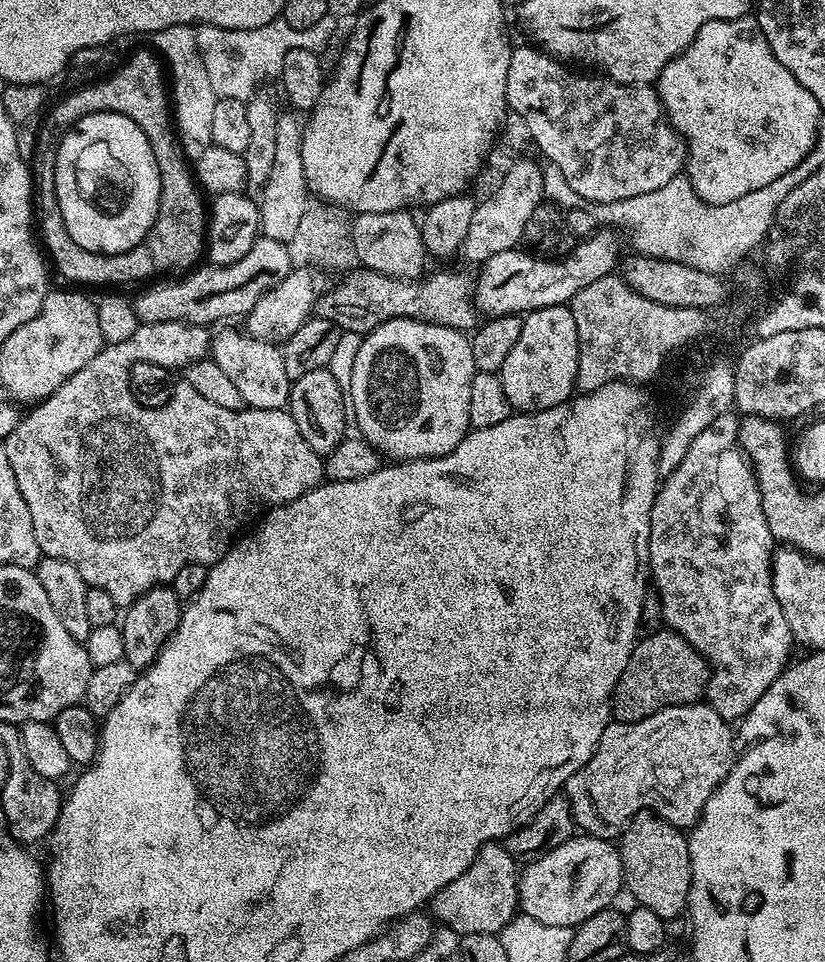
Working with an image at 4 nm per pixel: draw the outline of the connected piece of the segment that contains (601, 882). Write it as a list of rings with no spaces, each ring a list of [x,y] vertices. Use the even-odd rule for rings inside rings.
[[[576,834],[562,846],[523,865],[519,873],[519,911],[546,926],[575,929],[590,914],[609,907],[622,892],[623,883],[619,847],[611,840]]]

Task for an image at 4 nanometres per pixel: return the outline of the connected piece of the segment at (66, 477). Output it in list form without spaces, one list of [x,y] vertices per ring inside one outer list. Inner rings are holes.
[[[154,322],[141,324],[126,338],[126,342],[110,344],[100,349],[100,353],[78,374],[74,374],[54,394],[31,409],[32,412],[21,419],[20,424],[3,437],[2,447],[6,450],[6,458],[10,458],[10,470],[14,470],[14,478],[18,482],[18,490],[22,490],[22,498],[26,498],[26,506],[30,506],[30,519],[34,522],[34,535],[38,538],[38,546],[44,556],[62,558],[70,562],[82,574],[89,588],[106,590],[110,598],[114,598],[117,606],[132,604],[146,590],[157,586],[167,585],[187,564],[213,565],[221,560],[228,549],[237,539],[240,527],[251,516],[259,517],[265,510],[277,508],[280,504],[288,504],[306,494],[317,484],[321,483],[324,476],[324,466],[321,453],[310,450],[306,438],[298,434],[298,426],[294,426],[294,418],[284,408],[249,408],[247,406],[234,410],[226,410],[226,406],[214,406],[214,402],[202,398],[194,386],[187,382],[177,383],[170,402],[161,408],[143,408],[130,394],[128,375],[130,366],[134,362],[158,362],[158,366],[166,366],[173,370],[183,370],[196,360],[203,360],[210,352],[210,332],[203,324],[183,324],[182,322]]]

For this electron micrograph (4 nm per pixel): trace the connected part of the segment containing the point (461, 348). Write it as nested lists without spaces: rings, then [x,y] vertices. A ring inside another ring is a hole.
[[[398,318],[385,324],[379,324],[372,332],[363,337],[364,340],[356,348],[356,357],[352,360],[352,377],[346,380],[346,396],[354,406],[354,428],[364,441],[380,453],[381,457],[392,462],[405,460],[428,460],[431,456],[445,456],[453,452],[462,442],[462,438],[468,435],[470,425],[470,382],[476,373],[474,366],[474,354],[472,353],[472,341],[465,333],[457,328],[447,328],[441,324],[427,324],[424,320],[407,320]]]

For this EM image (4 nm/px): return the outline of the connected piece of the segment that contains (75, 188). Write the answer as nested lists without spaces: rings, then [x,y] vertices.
[[[99,112],[73,124],[59,137],[58,143],[55,205],[62,212],[71,238],[86,250],[100,252],[104,256],[122,254],[138,246],[138,242],[146,238],[150,226],[154,226],[162,183],[158,162],[146,134],[142,134],[142,130],[122,114]]]

